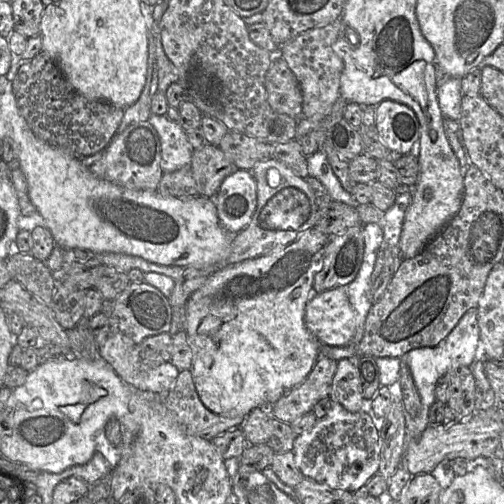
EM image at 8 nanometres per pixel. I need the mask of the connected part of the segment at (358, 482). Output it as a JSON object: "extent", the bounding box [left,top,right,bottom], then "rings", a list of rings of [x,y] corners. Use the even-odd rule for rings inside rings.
{"extent":[292,401,381,493],"rings":[[[333,401],[327,414],[308,431],[296,436],[292,452],[305,478],[354,493],[378,473],[381,439],[378,421],[367,412],[349,412]]]}

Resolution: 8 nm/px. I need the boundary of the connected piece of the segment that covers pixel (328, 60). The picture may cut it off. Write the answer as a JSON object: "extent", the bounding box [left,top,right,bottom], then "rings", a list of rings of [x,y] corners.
{"extent":[279,18,346,120],"rings":[[[341,18],[322,26],[307,30],[289,42],[279,46],[279,53],[295,75],[302,92],[303,117],[321,120],[327,115],[340,94],[340,78],[344,68],[342,60],[333,50],[333,44],[346,35],[346,26]]]}

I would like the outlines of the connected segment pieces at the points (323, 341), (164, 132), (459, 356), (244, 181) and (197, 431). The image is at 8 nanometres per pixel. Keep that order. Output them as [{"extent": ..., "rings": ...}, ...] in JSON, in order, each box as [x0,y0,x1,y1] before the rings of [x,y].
[{"extent":[304,287,357,347],"rings":[[[345,287],[313,293],[306,304],[304,319],[321,345],[344,347],[356,332],[357,319]]]},{"extent":[147,114,193,174],"rings":[[[152,114],[147,121],[155,128],[160,139],[163,174],[191,166],[193,147],[182,126],[166,115]]]},{"extent":[402,309,486,441],"rings":[[[477,309],[468,310],[450,334],[437,346],[413,349],[403,356],[402,361],[409,368],[421,400],[420,413],[415,418],[407,418],[407,441],[417,438],[429,425],[428,412],[431,405],[436,401],[435,386],[437,381],[459,366],[470,367],[474,360],[486,360],[482,348],[480,348]]]},{"extent":[211,169,257,234],"rings":[[[237,169],[221,183],[211,199],[222,226],[237,234],[251,221],[257,206],[256,181],[251,171]]]},{"extent":[160,370,246,441],"rings":[[[181,370],[169,392],[160,396],[163,396],[168,414],[187,434],[208,441],[225,431],[239,428],[246,418],[225,417],[207,409],[198,396],[191,370]]]}]

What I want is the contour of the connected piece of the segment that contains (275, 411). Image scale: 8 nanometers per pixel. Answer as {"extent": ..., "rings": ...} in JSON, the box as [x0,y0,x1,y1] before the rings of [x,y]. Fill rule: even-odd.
{"extent":[269,356,337,424],"rings":[[[320,356],[309,375],[269,407],[270,415],[291,424],[311,412],[319,400],[329,397],[336,368],[337,361]]]}

